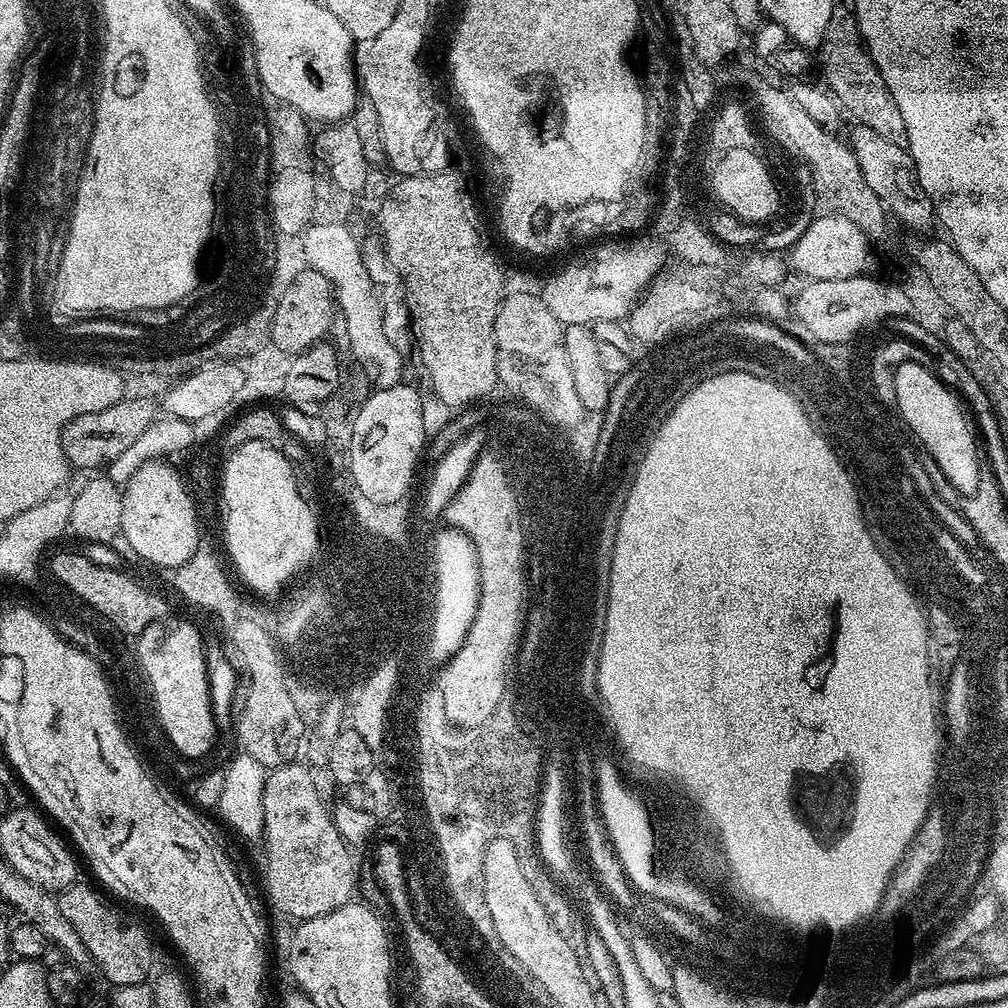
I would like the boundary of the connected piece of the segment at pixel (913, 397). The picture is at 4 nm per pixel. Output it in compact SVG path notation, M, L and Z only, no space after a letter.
M906 362L894 376L894 394L902 424L904 420L903 427L917 441L920 439L924 443L923 451L936 463L938 470L946 474L946 478L960 491L961 496L972 496L974 490L978 490L982 452L978 447L977 433L957 393L931 367L919 365L918 362Z

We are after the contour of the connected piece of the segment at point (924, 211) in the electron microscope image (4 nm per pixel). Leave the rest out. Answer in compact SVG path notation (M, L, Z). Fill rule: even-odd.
M855 125L853 129L850 145L857 159L860 176L866 186L878 196L896 222L897 220L902 222L914 232L924 232L920 234L931 233L928 231L936 224L933 203L920 184L915 181L916 168L907 149L887 141L870 127Z

